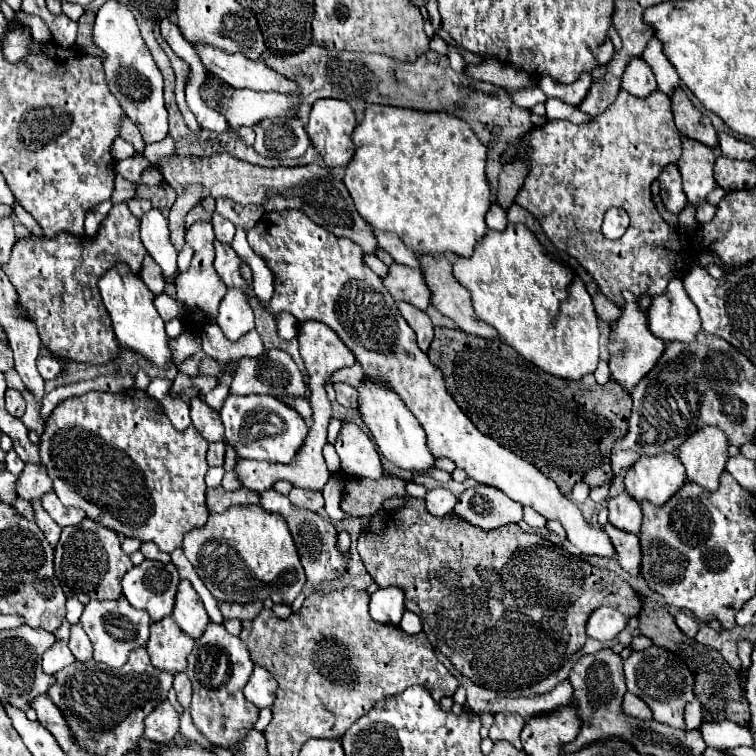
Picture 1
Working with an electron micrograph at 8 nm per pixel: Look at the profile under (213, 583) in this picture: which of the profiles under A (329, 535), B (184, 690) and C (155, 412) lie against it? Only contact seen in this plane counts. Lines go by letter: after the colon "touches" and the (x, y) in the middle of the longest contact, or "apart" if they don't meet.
A: touches (291, 537)
B: apart
C: touches (193, 529)

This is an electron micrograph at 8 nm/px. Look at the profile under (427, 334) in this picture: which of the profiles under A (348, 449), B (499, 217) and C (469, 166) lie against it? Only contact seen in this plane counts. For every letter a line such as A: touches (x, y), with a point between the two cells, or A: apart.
A: apart
B: apart
C: apart

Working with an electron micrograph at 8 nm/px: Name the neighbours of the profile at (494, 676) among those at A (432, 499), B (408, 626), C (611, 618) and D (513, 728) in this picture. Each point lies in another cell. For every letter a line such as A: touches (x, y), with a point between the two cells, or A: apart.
A: touches (431, 513)
B: touches (418, 616)
C: touches (599, 607)
D: apart

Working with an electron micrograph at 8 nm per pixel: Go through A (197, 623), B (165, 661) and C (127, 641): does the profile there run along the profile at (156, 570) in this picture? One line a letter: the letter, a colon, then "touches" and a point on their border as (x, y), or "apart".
A: touches (174, 597)
B: touches (160, 619)
C: touches (135, 607)

